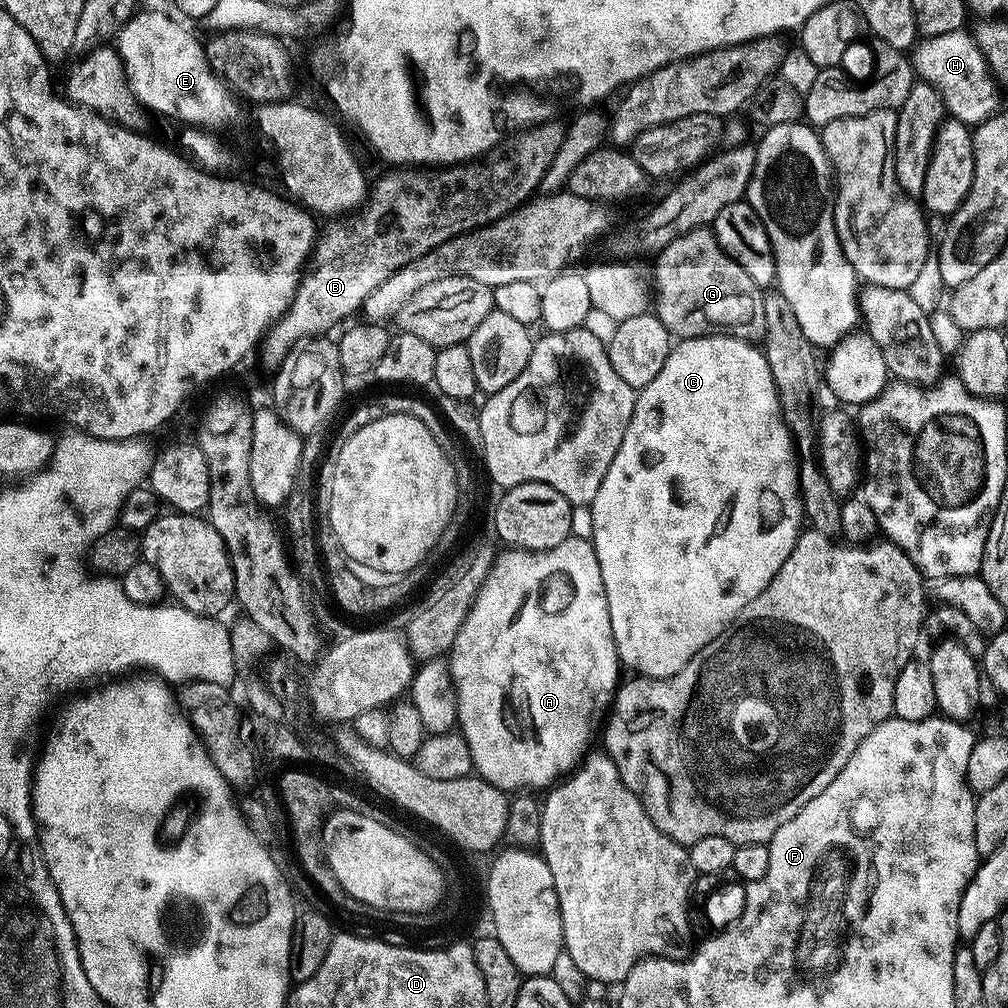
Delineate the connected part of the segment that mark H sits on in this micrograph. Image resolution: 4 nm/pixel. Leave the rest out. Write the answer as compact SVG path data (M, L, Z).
M971 31L925 36L911 49L910 59L915 75L940 92L947 115L951 119L975 126L990 118L1001 107L1001 89L992 71L988 69L980 44Z

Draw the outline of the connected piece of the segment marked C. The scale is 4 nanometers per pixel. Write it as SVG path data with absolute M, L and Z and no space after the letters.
M689 336L681 339L673 347L672 353L666 358L662 370L658 370L658 375L654 378L654 382L650 382L646 387L637 391L636 405L634 406L634 414L630 418L630 426L626 426L626 434L622 438L622 446L618 446L618 454L614 454L614 462L610 462L610 470L606 470L606 478L602 478L602 486L598 486L598 494L594 494L590 511L592 511L592 533L590 533L590 539L594 550L598 554L598 566L602 566L602 586L606 586L606 602L610 606L612 637L620 655L621 665L625 669L633 668L631 671L641 676L673 676L678 670L682 670L682 666L686 666L686 662L690 662L690 658L694 658L694 654L698 654L698 650L702 650L702 646L706 646L714 638L718 638L718 634L722 634L722 630L730 627L736 615L747 604L754 602L754 598L758 598L758 594L762 594L762 590L766 590L766 586L772 581L774 574L778 574L782 562L786 562L786 558L790 558L790 550L794 550L796 540L800 537L802 531L800 523L804 524L806 520L799 486L798 452L794 447L792 432L784 421L774 378L771 377L770 366L767 365L767 358L764 356L763 351L753 341L743 340L737 336Z

